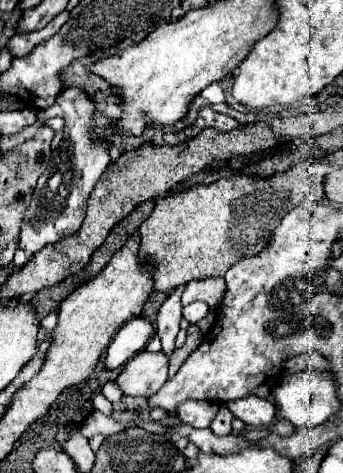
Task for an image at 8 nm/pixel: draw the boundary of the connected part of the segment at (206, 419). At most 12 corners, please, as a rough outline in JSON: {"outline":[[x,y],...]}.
{"outline":[[184,401],[176,417],[196,429],[210,427],[218,403]]}

